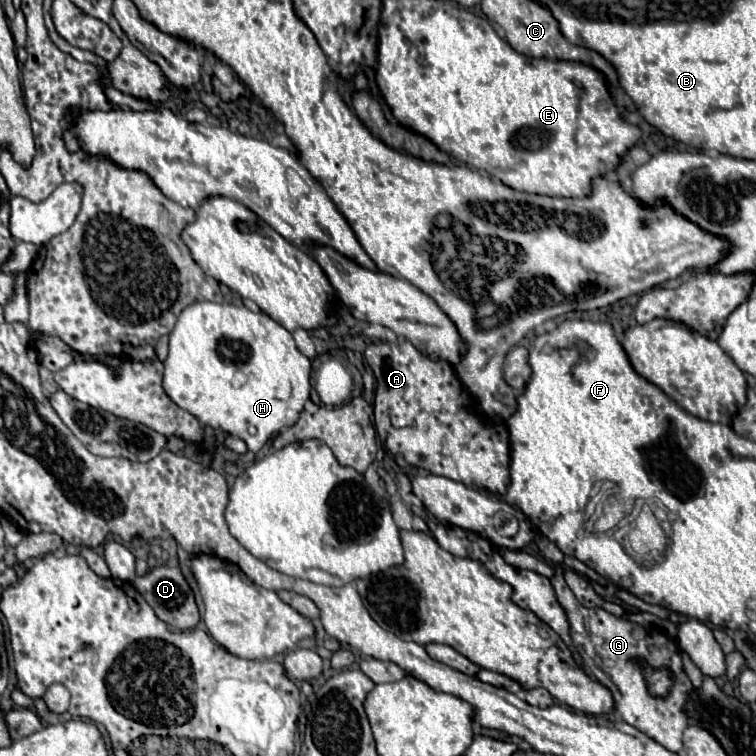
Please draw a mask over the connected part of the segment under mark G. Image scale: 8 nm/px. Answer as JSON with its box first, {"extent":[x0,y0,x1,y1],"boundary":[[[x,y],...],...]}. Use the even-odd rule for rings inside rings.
{"extent":[550,568,692,754],"boundary":[[[554,568],[554,576],[550,578],[552,588],[556,592],[558,604],[562,604],[566,618],[570,620],[570,638],[576,652],[586,660],[586,668],[594,678],[598,678],[604,686],[610,688],[616,700],[616,712],[622,720],[640,732],[646,732],[654,742],[662,744],[666,750],[680,754],[682,752],[682,732],[688,726],[688,718],[684,714],[686,696],[692,690],[690,678],[682,668],[680,648],[668,636],[648,630],[640,624],[634,624],[624,618],[616,618],[604,608],[584,608],[566,586],[562,568]],[[642,664],[654,668],[670,668],[670,678],[674,680],[670,688],[670,696],[658,698],[648,692],[646,678],[642,674]]]}

